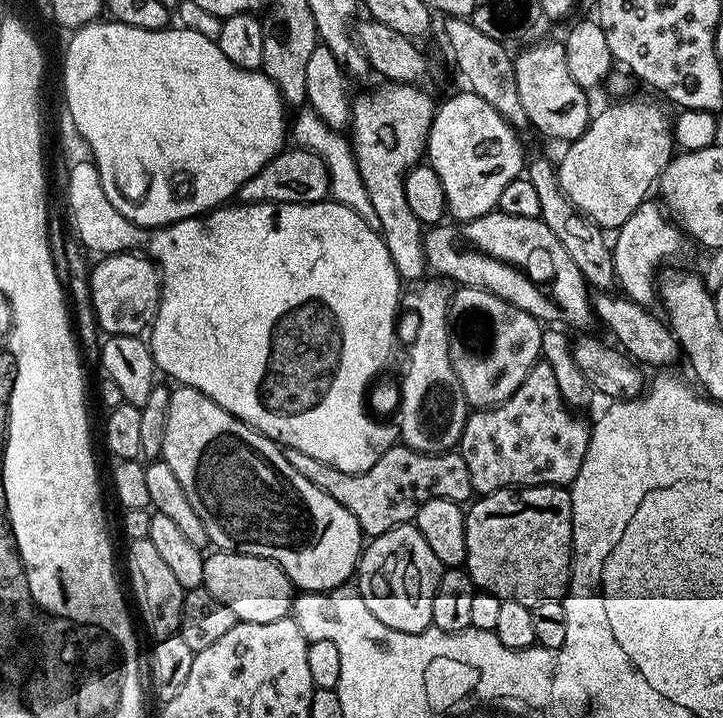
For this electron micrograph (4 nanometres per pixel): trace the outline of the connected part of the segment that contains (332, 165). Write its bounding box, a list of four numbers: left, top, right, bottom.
[290,106,379,229]

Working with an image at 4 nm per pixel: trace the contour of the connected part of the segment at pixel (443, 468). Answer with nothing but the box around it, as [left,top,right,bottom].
[284,442,474,538]

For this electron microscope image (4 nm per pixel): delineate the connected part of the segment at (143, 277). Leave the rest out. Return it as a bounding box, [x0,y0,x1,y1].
[88,252,162,336]

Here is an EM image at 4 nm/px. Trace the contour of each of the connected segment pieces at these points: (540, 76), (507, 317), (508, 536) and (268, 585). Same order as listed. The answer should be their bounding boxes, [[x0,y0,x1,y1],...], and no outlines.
[[514,40,589,142],[448,287,542,409],[464,484,572,606],[204,550,294,622]]

